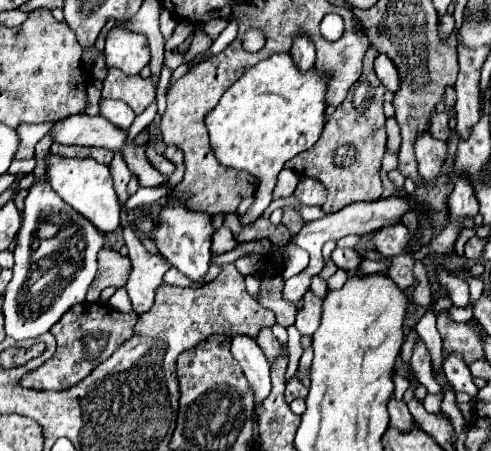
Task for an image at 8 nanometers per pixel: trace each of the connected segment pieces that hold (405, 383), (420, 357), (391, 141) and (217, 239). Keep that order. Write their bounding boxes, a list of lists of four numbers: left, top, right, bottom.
[[392,372,410,400],[410,342,440,394],[386,118,400,152],[212,226,240,256]]

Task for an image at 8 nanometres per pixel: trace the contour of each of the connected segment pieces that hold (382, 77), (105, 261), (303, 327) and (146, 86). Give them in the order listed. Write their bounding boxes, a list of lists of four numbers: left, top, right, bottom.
[[374,54,398,92],[86,248,132,302],[294,290,322,336],[102,70,156,114]]

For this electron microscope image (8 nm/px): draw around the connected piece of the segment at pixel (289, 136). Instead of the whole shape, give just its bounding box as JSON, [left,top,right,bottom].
[206,54,326,214]

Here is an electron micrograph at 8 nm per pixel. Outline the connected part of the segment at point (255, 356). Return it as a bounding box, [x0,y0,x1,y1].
[228,334,270,402]

